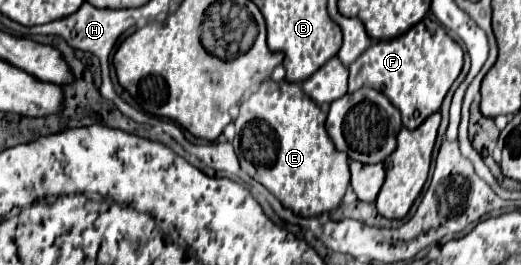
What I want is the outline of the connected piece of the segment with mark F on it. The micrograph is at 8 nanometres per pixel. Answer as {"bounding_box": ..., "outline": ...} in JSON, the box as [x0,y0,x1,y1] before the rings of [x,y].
{"bounding_box":[348,17,464,129],"outline":[[[424,17],[408,33],[370,45],[350,65],[348,91],[356,91],[360,87],[382,91],[402,113],[404,127],[416,129],[426,121],[426,117],[440,109],[448,89],[462,71],[462,63],[464,51],[460,45],[442,29],[438,21]]]}

